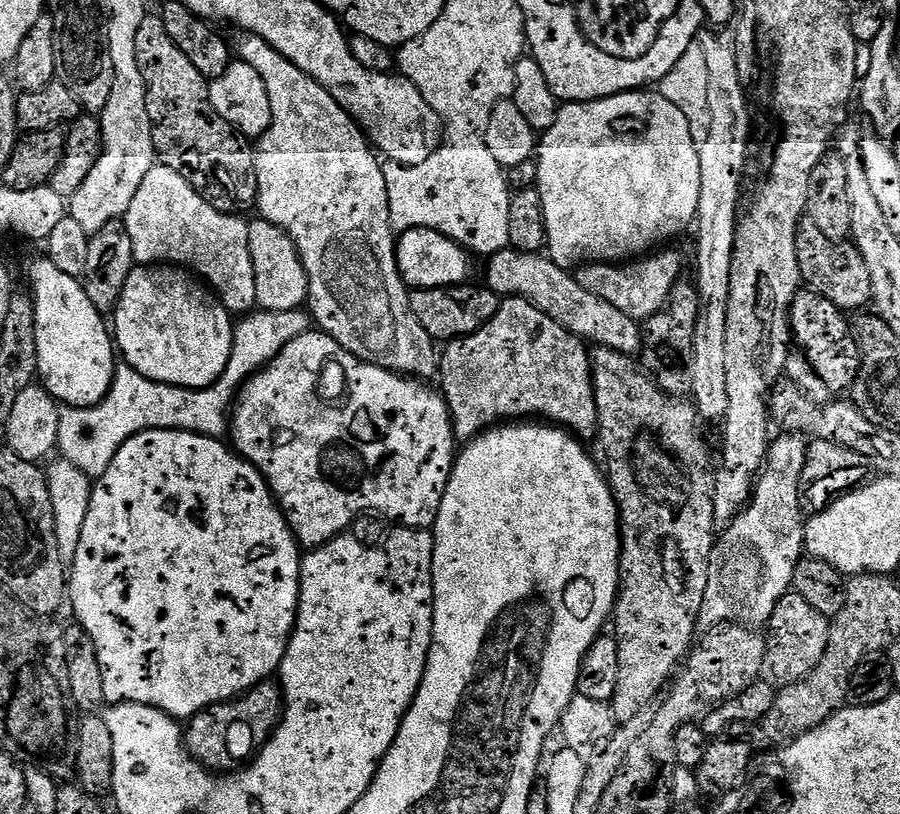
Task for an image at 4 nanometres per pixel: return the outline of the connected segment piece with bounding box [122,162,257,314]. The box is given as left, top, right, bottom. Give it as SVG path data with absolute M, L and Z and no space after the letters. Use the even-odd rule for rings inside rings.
M158 162L152 167L150 174L142 178L142 186L138 186L138 194L134 194L134 202L130 202L130 210L122 219L126 230L130 230L130 242L134 242L134 258L137 265L183 266L199 274L215 289L221 304L229 313L248 314L257 307L254 262L250 254L248 233L249 221L243 220L240 216L230 216L232 215L227 211L216 208L210 201L205 200L190 181L178 174L178 170Z

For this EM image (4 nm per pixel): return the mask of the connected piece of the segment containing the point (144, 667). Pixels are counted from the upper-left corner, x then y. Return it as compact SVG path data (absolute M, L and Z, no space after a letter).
M156 428L152 432L140 432L137 436L131 436L125 444L114 454L114 462L102 474L95 483L92 484L92 497L89 502L89 513L86 514L85 525L81 530L81 542L78 543L77 556L70 567L70 608L76 611L79 627L85 628L90 634L90 638L96 647L98 662L102 670L102 682L104 683L104 699L109 705L114 704L149 704L151 708L161 708L167 716L173 718L193 718L215 704L224 701L234 700L252 689L256 684L267 681L279 669L280 663L284 660L284 655L288 649L288 641L292 639L292 630L296 626L297 612L300 607L300 574L302 571L302 548L298 543L296 535L292 532L292 527L288 525L288 519L280 511L280 505L268 483L264 481L264 475L257 472L255 466L249 460L242 459L239 452L233 450L227 443L220 441L215 435L203 436L197 432L179 432L173 428Z

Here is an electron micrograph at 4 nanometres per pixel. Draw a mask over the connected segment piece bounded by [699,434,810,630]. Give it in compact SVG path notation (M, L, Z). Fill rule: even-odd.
M782 434L781 437L776 441L776 439L769 445L769 453L766 467L763 469L761 476L758 478L753 496L749 501L748 506L744 508L742 513L733 520L733 522L727 525L726 530L728 532L725 534L724 538L719 539L718 542L718 554L722 556L722 560L715 565L715 568L709 573L708 584L706 594L704 595L704 607L701 610L701 616L699 616L699 625L705 629L715 628L722 624L736 624L742 625L746 628L751 628L753 630L760 630L767 627L769 619L773 616L774 610L777 608L778 602L781 601L782 597L793 587L795 581L796 570L799 567L801 556L804 552L804 525L806 523L806 512L804 509L804 503L802 499L802 483L804 470L806 466L806 461L808 459L808 452L810 449L807 439L803 435L793 435L793 434Z

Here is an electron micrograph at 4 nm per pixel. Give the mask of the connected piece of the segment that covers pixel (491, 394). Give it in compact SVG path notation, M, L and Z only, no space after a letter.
M521 296L501 299L498 314L494 314L488 324L469 336L447 341L445 348L448 349L444 356L442 352L438 360L438 381L444 401L448 403L452 428L460 442L475 440L505 422L520 422L525 418L543 418L580 438L597 435L598 410L589 345L554 322L554 318L550 318L541 308L535 308L529 300Z

